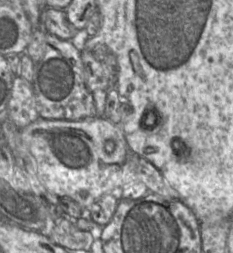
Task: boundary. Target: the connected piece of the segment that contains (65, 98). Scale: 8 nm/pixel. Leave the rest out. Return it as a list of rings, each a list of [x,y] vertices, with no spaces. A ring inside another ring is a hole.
[[[47,33],[45,53],[42,59],[35,63],[32,83],[40,118],[77,121],[97,116],[92,92],[85,85],[81,51],[70,40],[62,40]]]

